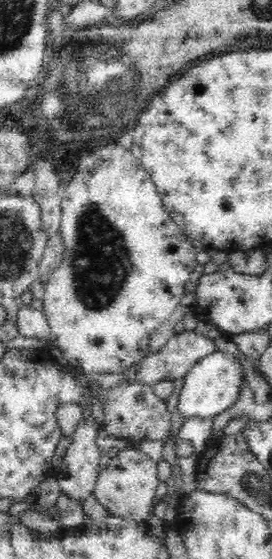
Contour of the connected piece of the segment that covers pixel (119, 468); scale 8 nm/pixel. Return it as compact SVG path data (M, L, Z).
M135 448L124 449L101 470L93 492L110 516L131 518L146 524L155 508L155 491L160 484L157 462Z

